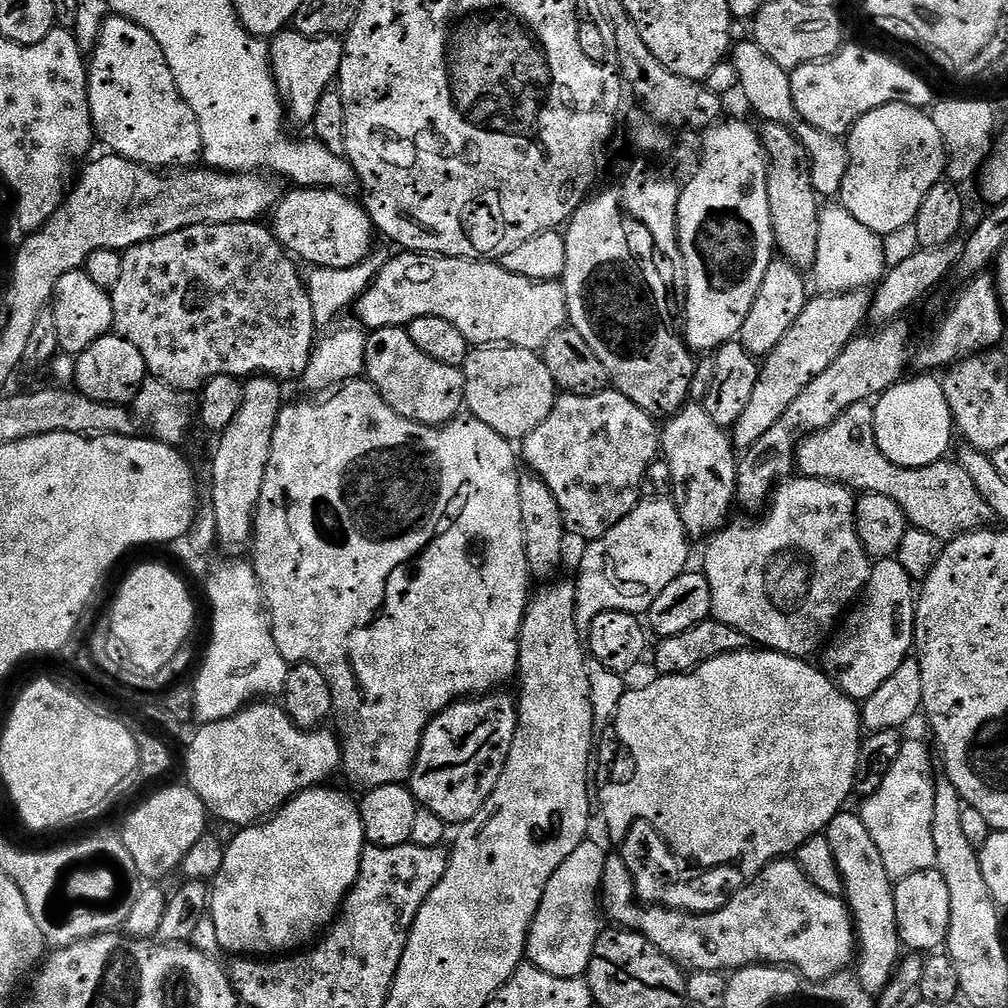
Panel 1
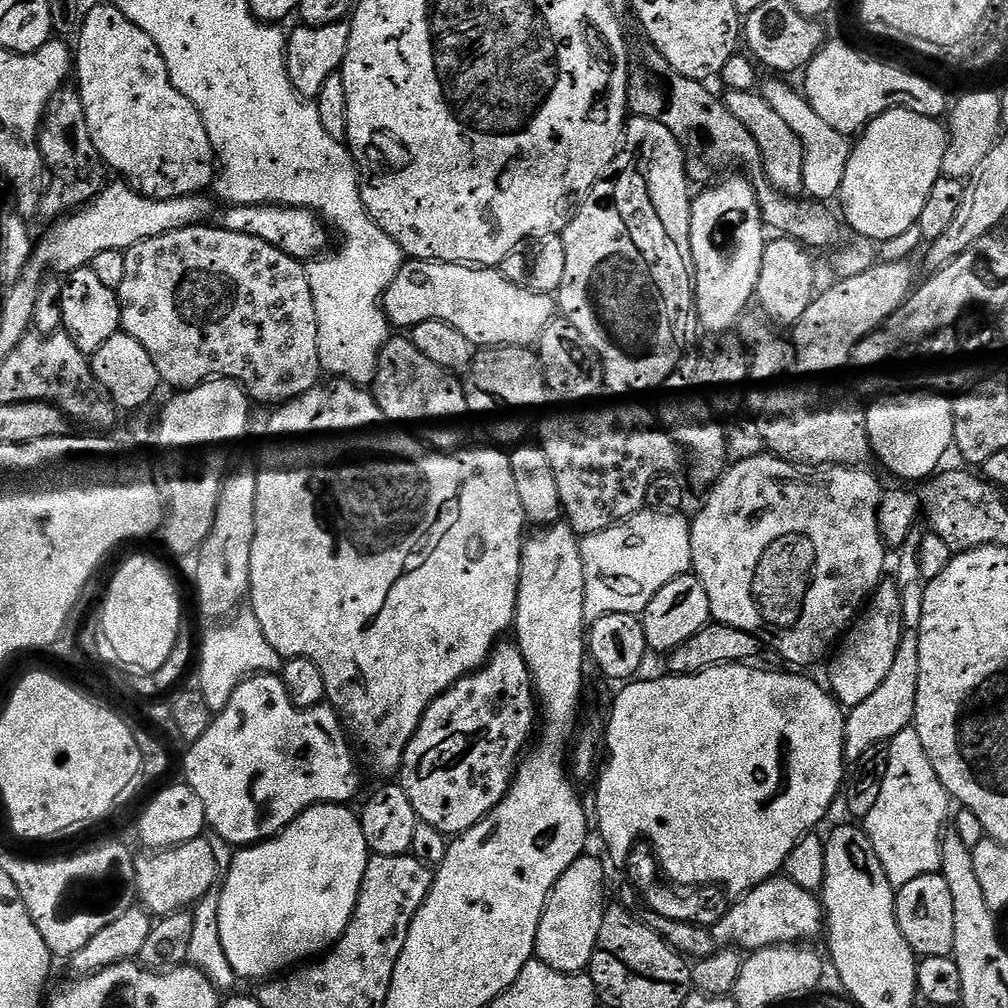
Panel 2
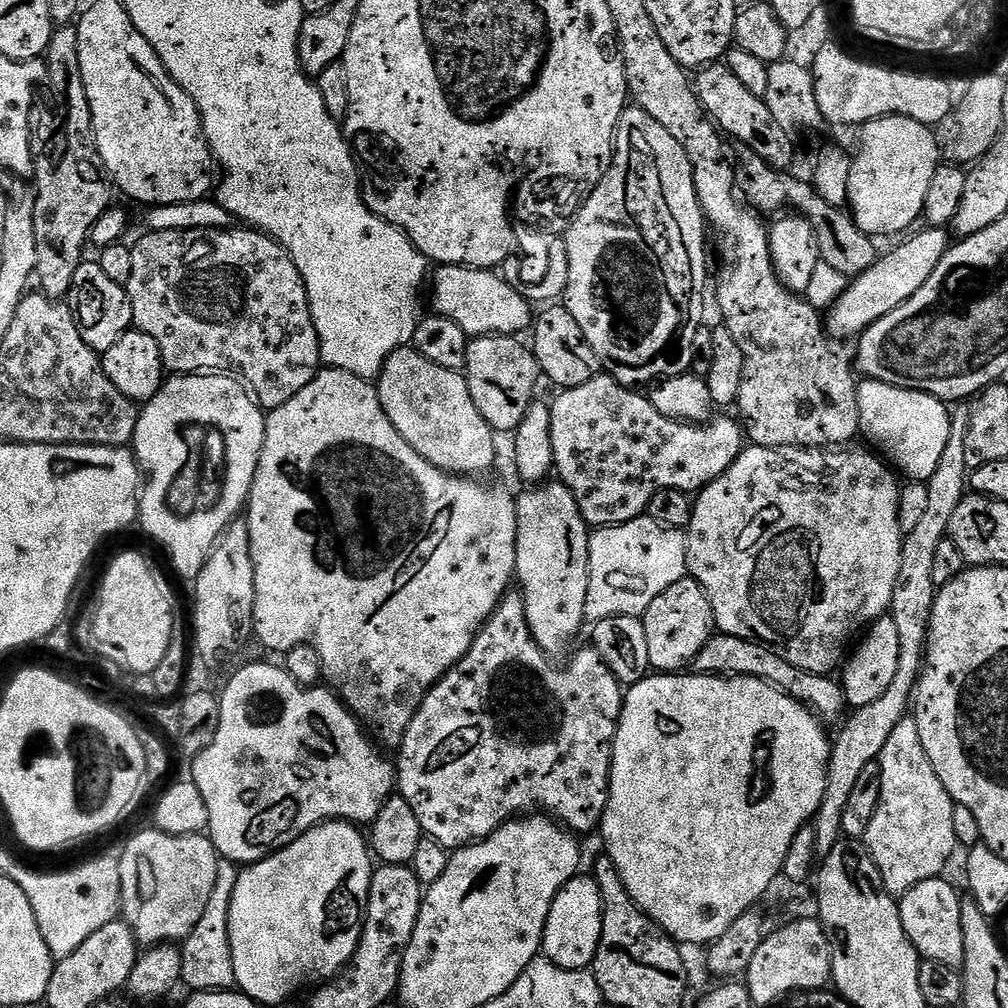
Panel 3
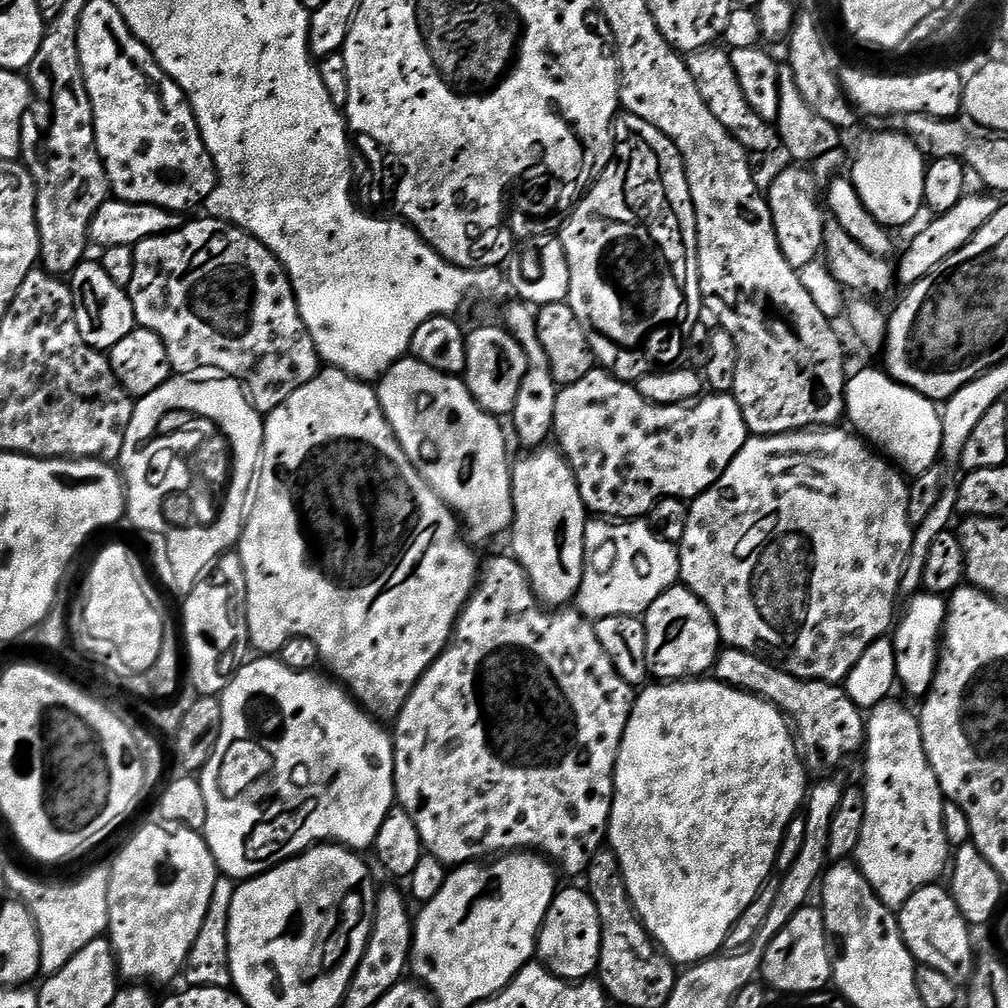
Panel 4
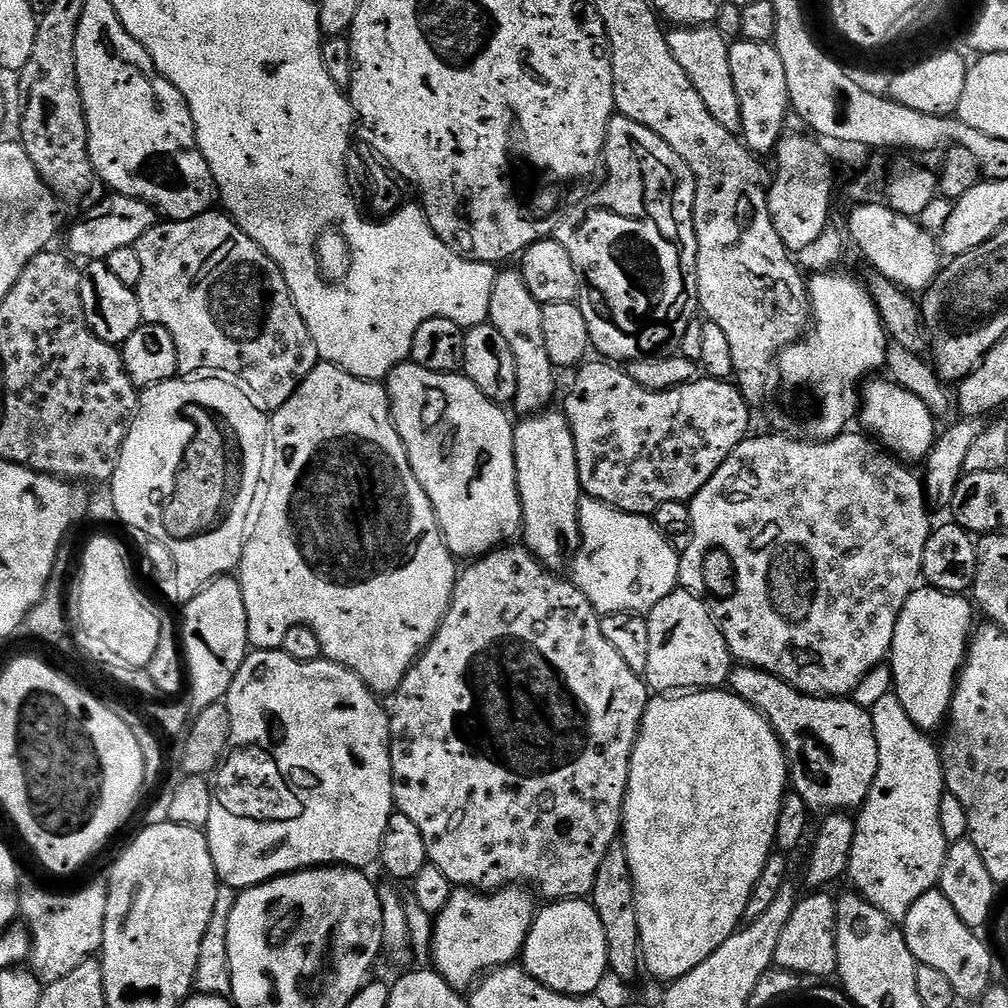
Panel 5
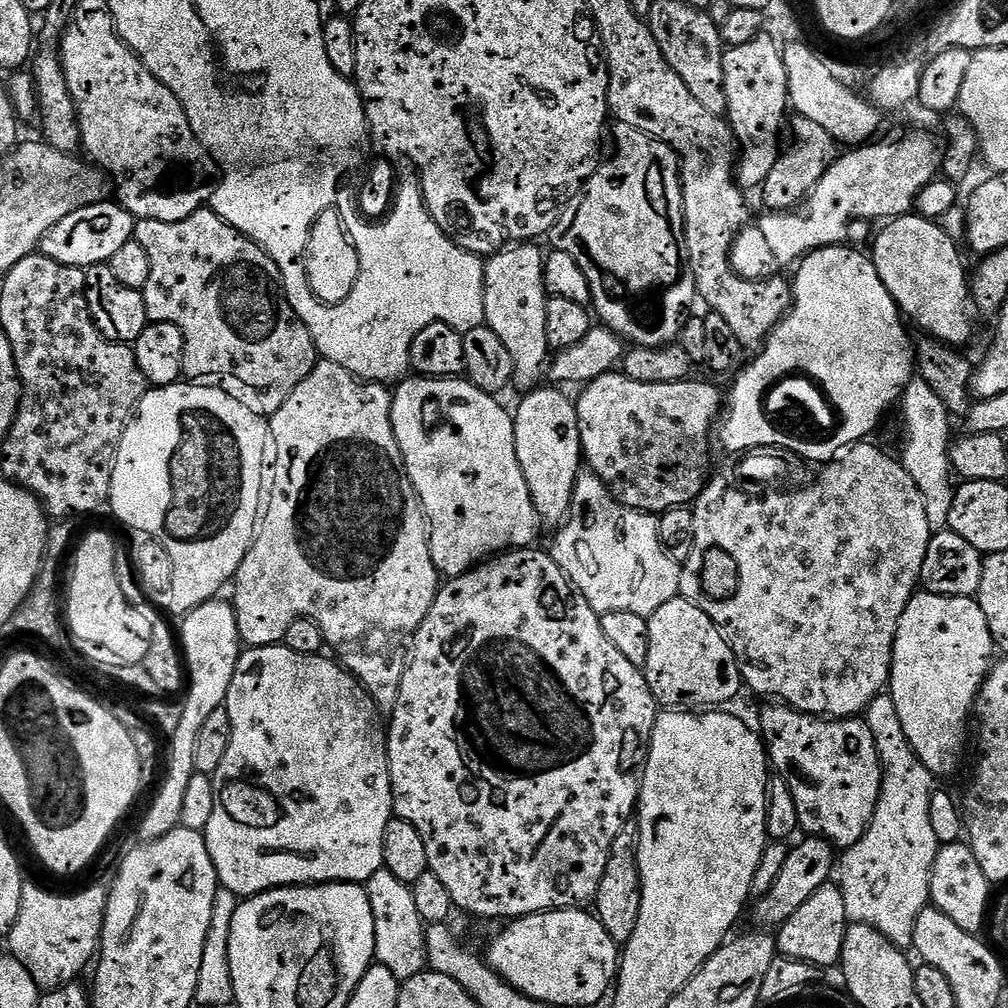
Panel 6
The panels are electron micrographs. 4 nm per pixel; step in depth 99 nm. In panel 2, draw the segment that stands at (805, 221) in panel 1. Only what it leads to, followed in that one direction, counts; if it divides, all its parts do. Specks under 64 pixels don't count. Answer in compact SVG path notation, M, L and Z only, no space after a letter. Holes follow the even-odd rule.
M759 91L728 92L723 101L730 114L734 114L734 118L738 118L738 122L742 122L746 130L750 130L750 138L758 142L758 150L762 150L762 162L768 181L787 196L800 196L804 192L802 182L804 151L802 142L798 142L798 134L790 130L790 125L770 107L770 102Z

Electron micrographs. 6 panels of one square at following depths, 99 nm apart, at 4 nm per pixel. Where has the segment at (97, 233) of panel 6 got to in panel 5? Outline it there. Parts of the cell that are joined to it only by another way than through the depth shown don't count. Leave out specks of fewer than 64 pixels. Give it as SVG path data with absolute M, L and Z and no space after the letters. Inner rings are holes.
M108 194L105 200L99 200L91 205L93 208L81 220L73 222L72 229L68 232L67 251L73 257L81 256L81 261L84 262L107 261L108 256L114 254L114 250L122 250L122 246L134 246L140 241L142 234L146 234L146 230L158 223L157 209L144 200L119 194Z

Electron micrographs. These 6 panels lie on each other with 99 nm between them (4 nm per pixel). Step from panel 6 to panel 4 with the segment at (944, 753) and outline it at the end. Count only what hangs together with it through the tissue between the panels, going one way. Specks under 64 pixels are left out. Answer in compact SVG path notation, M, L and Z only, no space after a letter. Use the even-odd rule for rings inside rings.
M921 591L909 604L912 605L905 610L904 617L902 612L894 628L896 679L901 689L904 687L910 695L923 698L932 689L936 677L936 667L942 651L944 623L948 617L948 605L945 597L935 596L934 593L926 591Z

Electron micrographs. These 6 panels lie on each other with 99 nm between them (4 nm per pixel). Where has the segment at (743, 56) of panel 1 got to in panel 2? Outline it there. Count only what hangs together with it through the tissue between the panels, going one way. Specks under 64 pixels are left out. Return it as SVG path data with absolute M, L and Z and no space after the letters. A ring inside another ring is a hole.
M772 78L762 84L762 94L770 102L770 107L790 125L790 130L798 134L798 142L802 142L804 157L802 158L802 182L804 192L813 200L832 202L839 197L843 175L850 160L853 141L843 136L834 126L830 126L823 118L814 114L814 106L804 96L803 91L791 88L787 79Z

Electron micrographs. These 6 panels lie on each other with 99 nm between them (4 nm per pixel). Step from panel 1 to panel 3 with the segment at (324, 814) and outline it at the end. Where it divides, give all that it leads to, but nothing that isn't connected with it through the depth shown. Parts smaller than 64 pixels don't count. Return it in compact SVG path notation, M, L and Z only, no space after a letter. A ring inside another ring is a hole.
M326 820L323 824L314 826L306 834L302 834L290 846L272 853L264 860L256 864L249 864L236 877L234 894L230 902L230 950L234 958L234 978L236 988L255 1000L257 1005L284 1004L295 992L303 990L307 984L311 986L327 982L343 973L352 963L352 956L356 953L356 947L360 945L361 925L364 922L364 911L368 905L370 894L370 882L374 871L374 857L370 851L369 841L366 839L357 825L346 820Z

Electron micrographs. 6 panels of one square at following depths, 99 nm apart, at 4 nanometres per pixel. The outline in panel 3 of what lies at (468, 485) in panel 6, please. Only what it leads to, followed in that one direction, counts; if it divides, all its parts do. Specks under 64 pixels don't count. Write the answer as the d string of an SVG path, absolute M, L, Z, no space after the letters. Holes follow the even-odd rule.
M411 346L399 348L384 360L378 391L384 412L398 434L435 468L454 476L476 478L495 462L497 437L474 406L468 381L461 373L434 366L430 358L422 358Z

